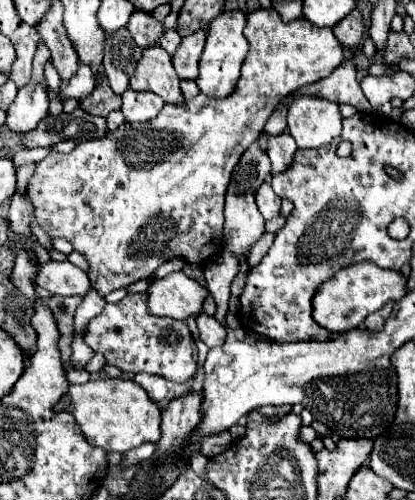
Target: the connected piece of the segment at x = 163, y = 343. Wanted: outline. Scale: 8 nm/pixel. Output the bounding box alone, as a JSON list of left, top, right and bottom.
[84,293,198,383]

